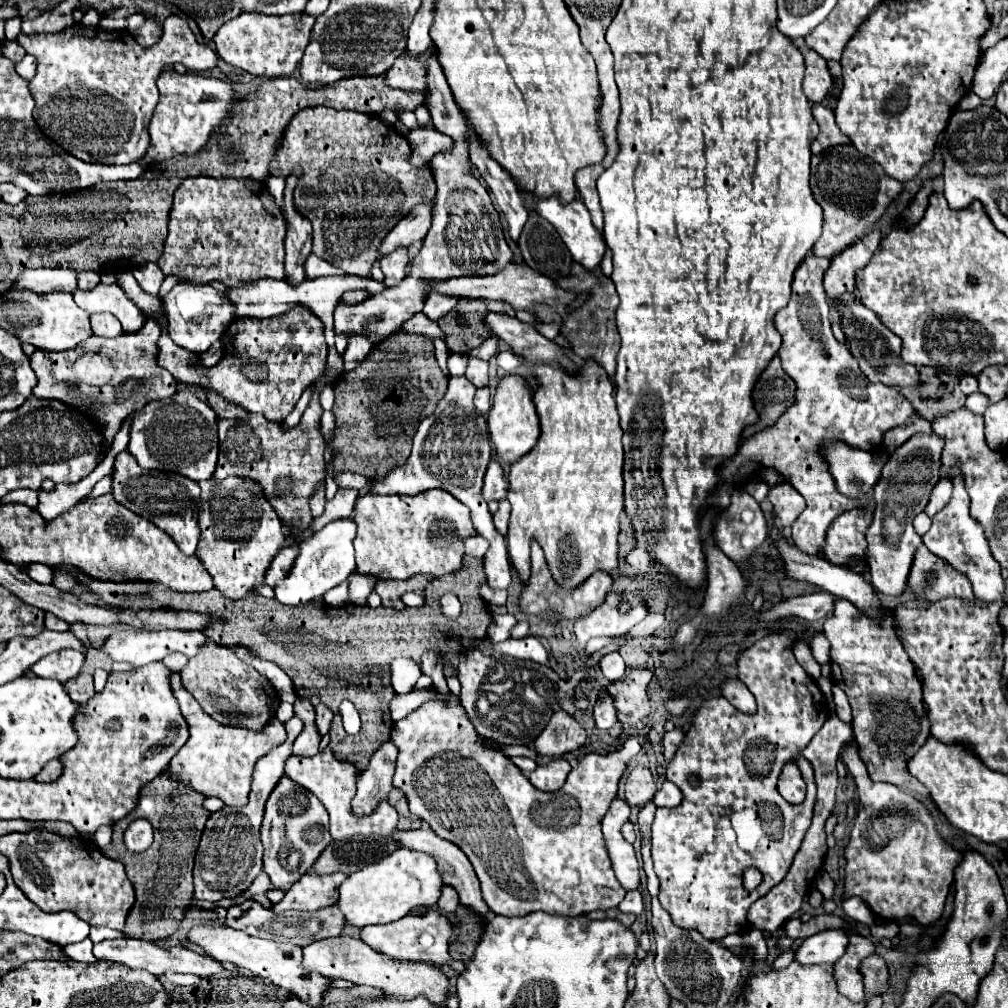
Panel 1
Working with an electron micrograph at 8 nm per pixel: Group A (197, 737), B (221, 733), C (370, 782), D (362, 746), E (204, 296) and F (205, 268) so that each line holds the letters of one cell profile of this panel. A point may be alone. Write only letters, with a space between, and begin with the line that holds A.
A B
C
D
E
F

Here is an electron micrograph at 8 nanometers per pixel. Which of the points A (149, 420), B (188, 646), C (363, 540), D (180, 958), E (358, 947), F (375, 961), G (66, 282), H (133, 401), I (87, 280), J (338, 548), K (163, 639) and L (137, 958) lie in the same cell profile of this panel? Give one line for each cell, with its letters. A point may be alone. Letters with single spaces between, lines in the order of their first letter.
A
B K
C
D L
E F
G
H
I
J

